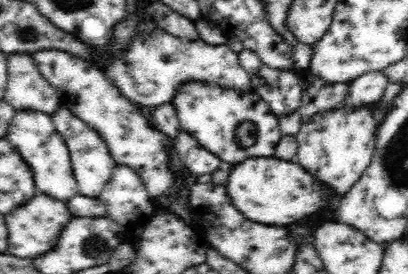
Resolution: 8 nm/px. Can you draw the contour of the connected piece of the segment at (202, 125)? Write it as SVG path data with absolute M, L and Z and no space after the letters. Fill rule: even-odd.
M189 82L182 85L172 101L180 126L189 132L198 143L221 161L238 164L245 159L256 157L272 157L277 144L283 137L278 124L278 116L272 112L269 104L259 94L243 93L239 90L227 89L217 84ZM244 121L253 121L258 128L256 141L252 146L239 145L236 140L237 127Z

